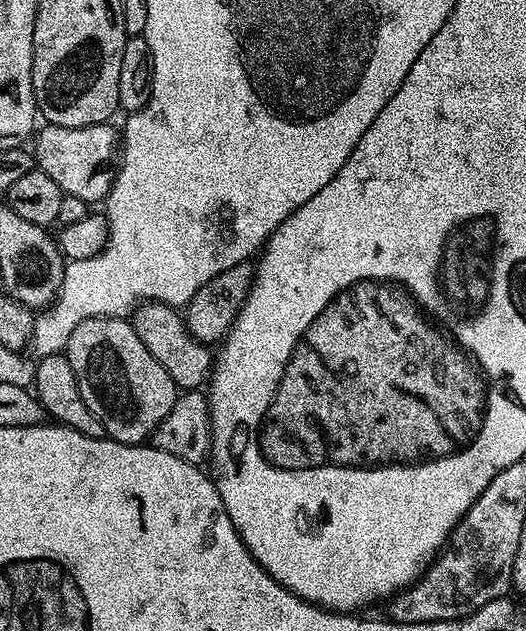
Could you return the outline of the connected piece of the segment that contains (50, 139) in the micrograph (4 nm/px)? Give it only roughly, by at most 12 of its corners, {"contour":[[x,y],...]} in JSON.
{"contour":[[111,124],[44,125],[34,165],[64,195],[102,203],[117,158]]}

